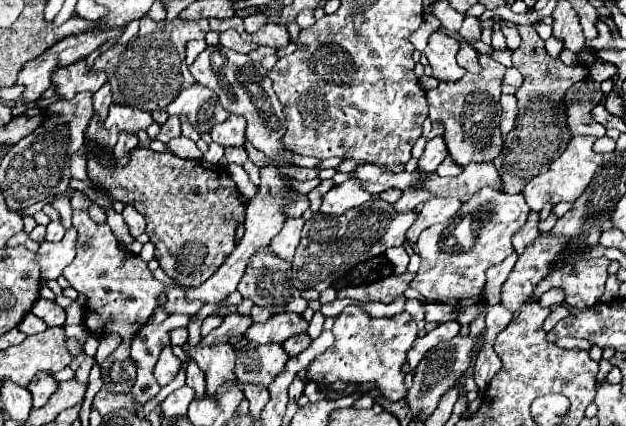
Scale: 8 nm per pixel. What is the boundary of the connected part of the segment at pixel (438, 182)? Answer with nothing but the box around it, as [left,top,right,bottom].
[423,163,499,203]

